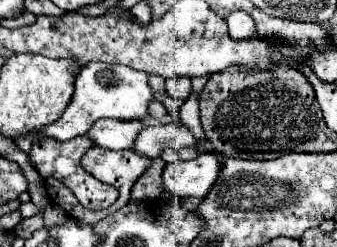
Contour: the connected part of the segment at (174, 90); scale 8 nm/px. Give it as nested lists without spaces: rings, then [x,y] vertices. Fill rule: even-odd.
[[[172,77],[172,79],[166,79],[165,91],[174,99],[186,101],[186,97],[192,91],[192,83],[188,77]]]

